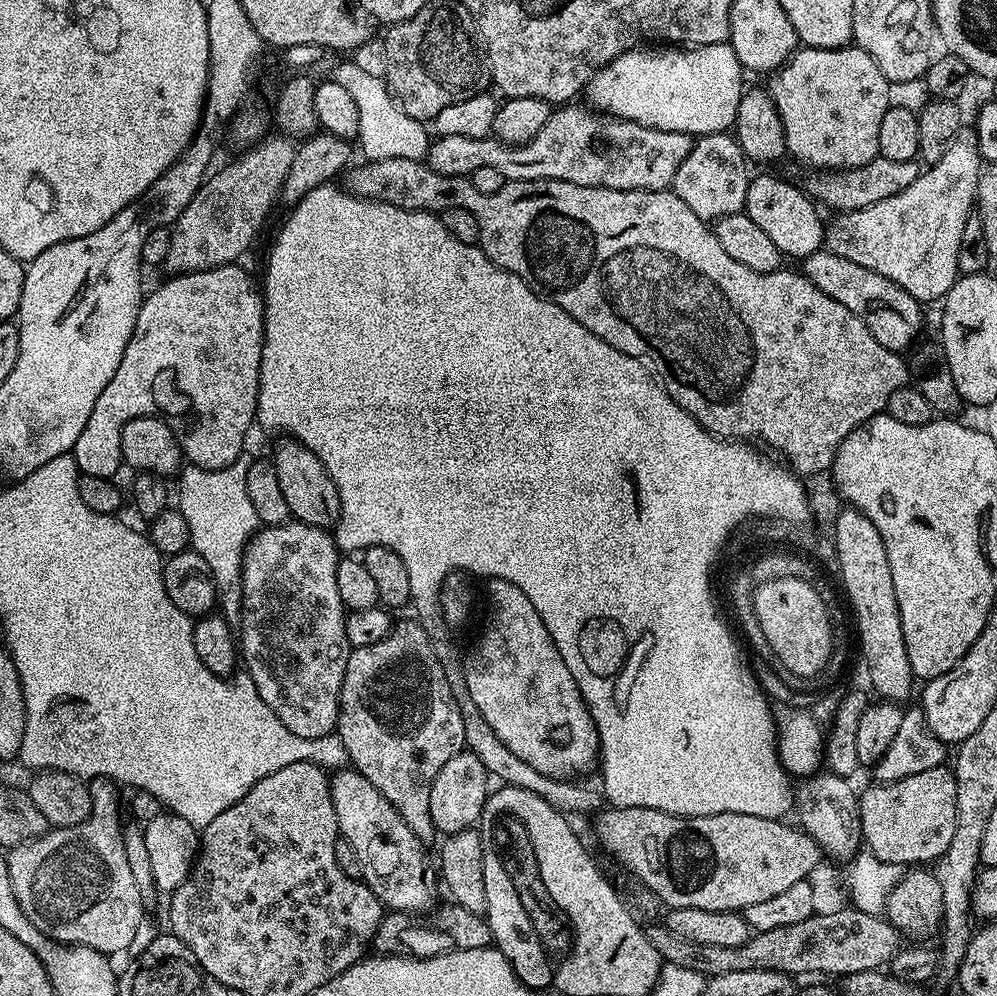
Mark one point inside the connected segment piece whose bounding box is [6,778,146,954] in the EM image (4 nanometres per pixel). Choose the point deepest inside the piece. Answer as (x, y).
(75, 884)

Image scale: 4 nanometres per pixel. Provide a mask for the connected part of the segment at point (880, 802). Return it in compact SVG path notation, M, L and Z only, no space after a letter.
M941 766L934 770L922 770L922 774L910 774L910 778L902 778L895 780L889 784L883 782L872 782L865 792L859 793L860 801L860 834L863 843L866 845L867 851L871 855L876 856L882 862L890 862L901 866L928 866L933 862L939 861L943 857L944 852L950 846L950 838L954 838L954 826L956 825L956 773L951 767Z

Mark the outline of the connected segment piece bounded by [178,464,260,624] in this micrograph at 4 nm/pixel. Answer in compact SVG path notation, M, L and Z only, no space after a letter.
M185 465L180 472L180 504L178 510L190 528L191 549L205 559L210 567L218 591L218 604L229 623L240 621L241 564L247 543L256 534L260 523L253 504L246 498L232 498L224 492L224 468L210 470L196 465Z

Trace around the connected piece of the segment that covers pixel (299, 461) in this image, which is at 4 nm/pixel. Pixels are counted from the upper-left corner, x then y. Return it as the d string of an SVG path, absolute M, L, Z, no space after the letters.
M284 438L284 441L277 446L276 453L271 453L270 459L276 467L278 483L282 485L282 494L286 498L286 506L291 519L315 528L335 529L342 519L338 490L326 470L326 466L322 466L322 462L314 453L300 441Z

